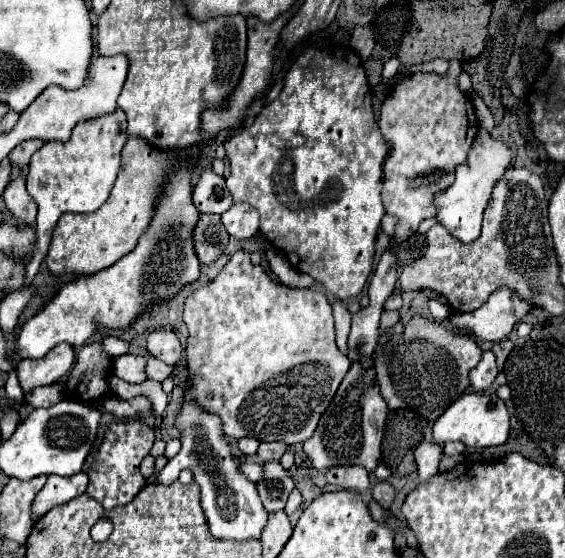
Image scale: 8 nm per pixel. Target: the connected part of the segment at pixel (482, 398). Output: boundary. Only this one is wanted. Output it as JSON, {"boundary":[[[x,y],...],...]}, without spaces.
{"boundary":[[[464,394],[432,426],[432,440],[438,446],[446,442],[462,442],[468,448],[488,448],[506,442],[510,430],[510,416],[504,402],[496,394]]]}

